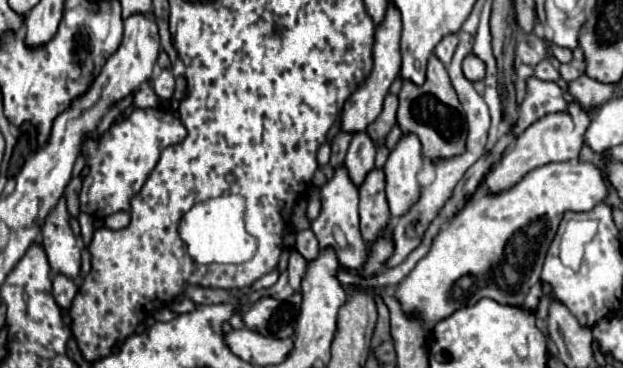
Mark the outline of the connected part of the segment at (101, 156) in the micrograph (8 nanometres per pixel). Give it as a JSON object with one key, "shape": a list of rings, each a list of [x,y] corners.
{"shape":[[[161,108],[134,109],[127,119],[117,119],[103,138],[91,140],[85,138],[83,152],[87,154],[89,172],[83,178],[81,188],[81,212],[93,218],[107,218],[113,212],[129,210],[131,198],[141,190],[151,170],[157,166],[161,150],[181,142],[187,130],[169,111]]]}

